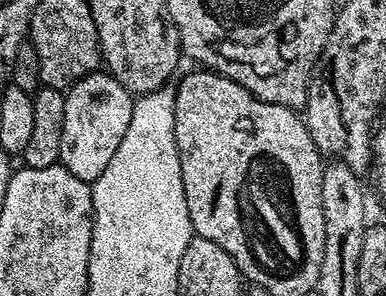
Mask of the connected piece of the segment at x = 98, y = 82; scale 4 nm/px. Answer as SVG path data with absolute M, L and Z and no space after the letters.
M109 73L85 75L65 92L64 129L60 133L58 163L72 177L93 184L108 169L108 161L116 157L124 133L128 133L128 121L132 121L135 96Z

